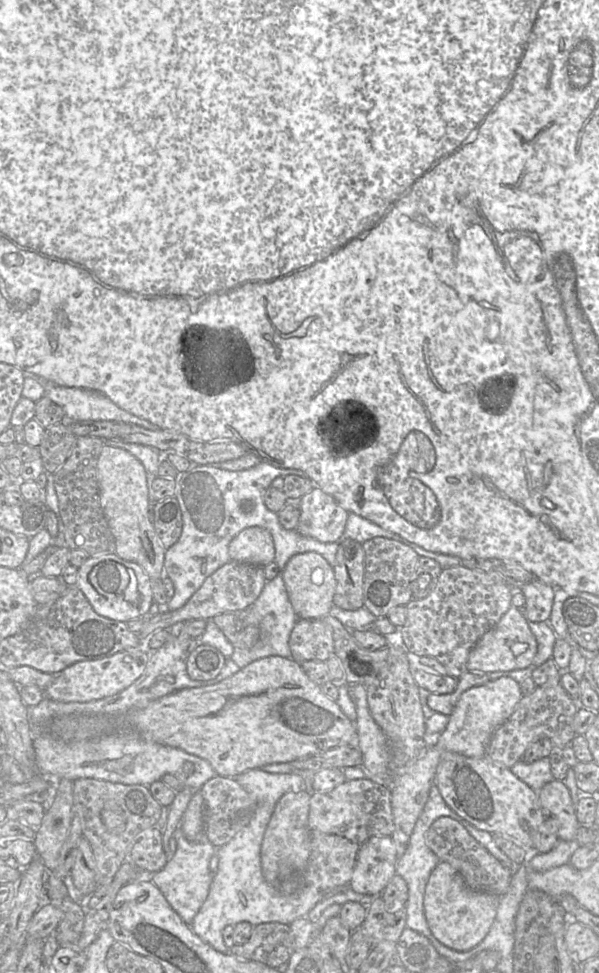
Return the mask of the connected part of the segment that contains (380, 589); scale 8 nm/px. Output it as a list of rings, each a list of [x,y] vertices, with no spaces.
[[[375,537],[362,543],[365,552],[365,573],[363,584],[363,607],[376,617],[384,617],[388,612],[400,605],[406,606],[412,598],[411,580],[417,567],[419,555],[409,546],[384,537]]]

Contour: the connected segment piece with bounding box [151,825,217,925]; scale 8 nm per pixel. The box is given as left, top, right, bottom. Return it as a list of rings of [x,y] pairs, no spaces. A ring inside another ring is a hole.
[[[179,825],[173,838],[176,842],[176,851],[173,857],[163,869],[151,875],[151,881],[181,919],[186,924],[191,925],[194,917],[208,898],[214,875],[209,865],[217,848],[209,841],[205,831],[195,841],[187,840]]]

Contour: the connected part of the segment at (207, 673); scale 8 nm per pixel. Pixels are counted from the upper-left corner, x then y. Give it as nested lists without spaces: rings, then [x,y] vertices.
[[[201,644],[186,659],[187,673],[193,680],[211,680],[220,674],[226,661],[227,658],[218,649]]]

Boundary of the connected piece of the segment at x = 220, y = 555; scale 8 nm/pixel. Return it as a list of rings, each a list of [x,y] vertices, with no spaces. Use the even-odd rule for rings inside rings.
[[[260,462],[241,471],[230,471],[210,465],[192,465],[188,471],[178,472],[174,496],[182,512],[183,528],[179,540],[166,550],[164,559],[164,575],[171,579],[174,595],[165,605],[153,602],[149,615],[175,611],[185,605],[206,578],[231,561],[229,544],[248,527],[259,526],[272,535],[275,547],[274,563],[280,569],[284,569],[292,556],[306,552],[316,552],[334,566],[339,543],[323,543],[305,537],[297,530],[286,530],[280,524],[277,513],[270,511],[264,504],[264,493],[272,481],[287,475],[306,476],[299,469],[280,468],[267,462]],[[243,500],[252,500],[255,503],[251,513],[242,510]]]

